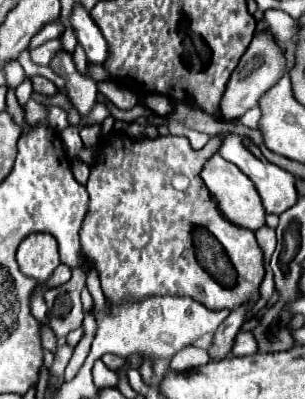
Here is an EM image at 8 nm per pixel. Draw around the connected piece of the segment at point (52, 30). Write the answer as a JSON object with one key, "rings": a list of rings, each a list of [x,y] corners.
{"rings":[[[61,21],[49,23],[31,39],[28,50],[36,48],[48,40],[58,39],[64,30],[65,28],[62,25]]]}

